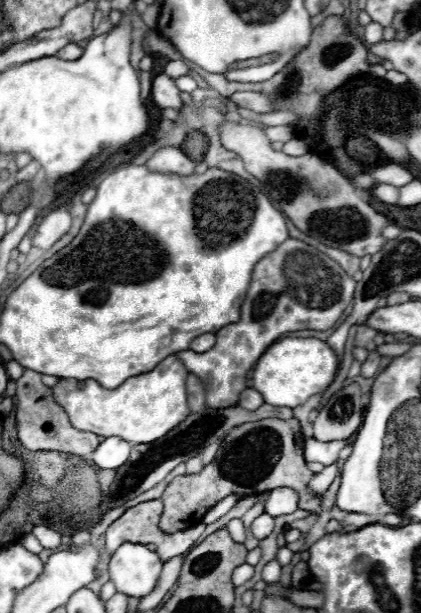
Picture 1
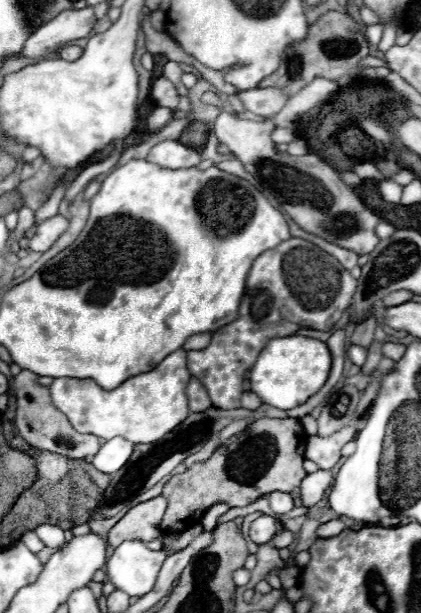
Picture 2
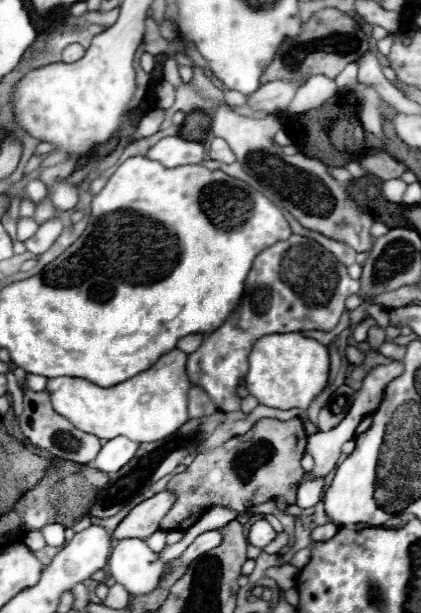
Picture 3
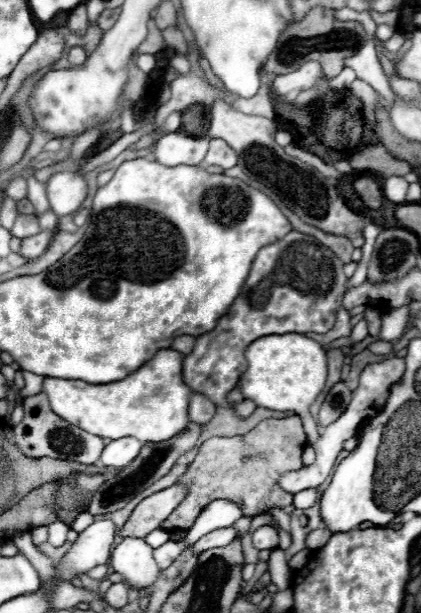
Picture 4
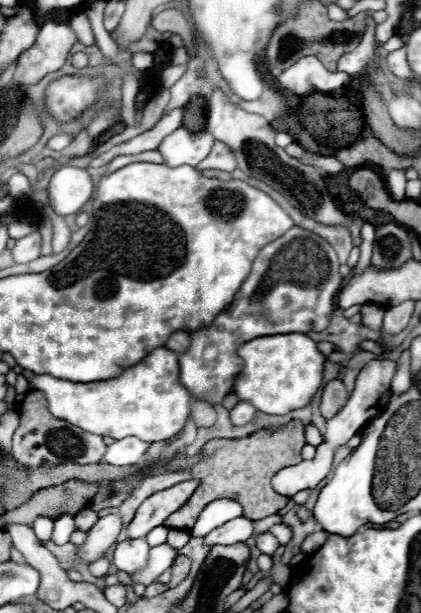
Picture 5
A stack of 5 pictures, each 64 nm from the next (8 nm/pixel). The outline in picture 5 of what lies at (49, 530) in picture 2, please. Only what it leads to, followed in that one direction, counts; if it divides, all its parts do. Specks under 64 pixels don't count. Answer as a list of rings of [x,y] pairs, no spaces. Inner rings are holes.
[[[68,514],[60,516],[60,518],[56,520],[56,524],[54,524],[52,542],[54,542],[54,544],[60,544],[60,546],[66,544],[66,542],[70,540],[70,536],[72,536],[74,530],[76,530],[76,522],[74,522],[74,518],[68,516]]]

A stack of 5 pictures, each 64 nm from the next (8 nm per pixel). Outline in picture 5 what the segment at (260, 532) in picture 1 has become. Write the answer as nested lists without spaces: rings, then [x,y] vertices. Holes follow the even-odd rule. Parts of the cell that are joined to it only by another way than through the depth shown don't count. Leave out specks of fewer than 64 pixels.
[[[266,532],[266,534],[260,534],[258,536],[258,540],[256,540],[256,546],[258,546],[258,550],[262,552],[262,554],[268,554],[268,556],[272,556],[276,550],[278,550],[278,540],[270,534],[270,532]]]

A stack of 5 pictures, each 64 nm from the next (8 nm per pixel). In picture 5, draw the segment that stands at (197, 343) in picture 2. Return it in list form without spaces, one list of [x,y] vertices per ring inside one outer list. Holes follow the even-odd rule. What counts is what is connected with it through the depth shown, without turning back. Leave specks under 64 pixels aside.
[[[178,330],[178,332],[170,334],[170,338],[168,338],[168,342],[164,346],[168,350],[174,350],[174,352],[186,352],[188,346],[190,346],[190,336],[188,336],[188,332]]]

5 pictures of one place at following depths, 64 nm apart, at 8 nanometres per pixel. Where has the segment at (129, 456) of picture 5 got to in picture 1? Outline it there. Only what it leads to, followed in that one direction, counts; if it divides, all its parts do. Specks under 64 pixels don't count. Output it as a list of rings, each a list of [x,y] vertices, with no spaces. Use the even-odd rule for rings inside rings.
[[[112,436],[112,438],[106,438],[96,448],[96,452],[92,454],[92,460],[100,470],[116,470],[128,460],[128,456],[130,456],[130,444],[124,442],[122,438]]]

